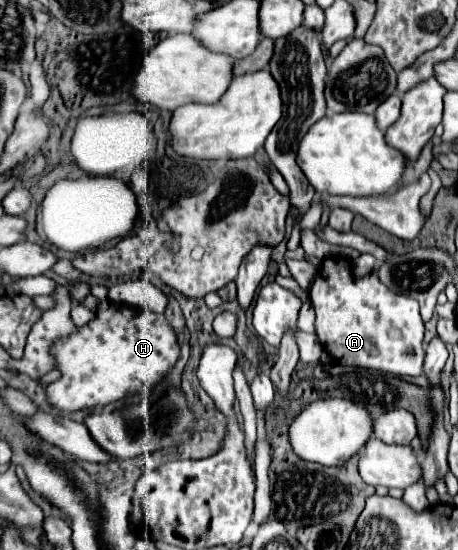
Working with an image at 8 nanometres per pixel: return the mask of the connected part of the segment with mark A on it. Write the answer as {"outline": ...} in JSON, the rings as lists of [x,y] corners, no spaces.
{"outline":[[[326,258],[310,286],[310,302],[316,312],[316,336],[320,344],[344,366],[382,370],[396,376],[420,376],[424,364],[424,324],[418,302],[390,294],[376,274],[354,278],[342,258]]]}

